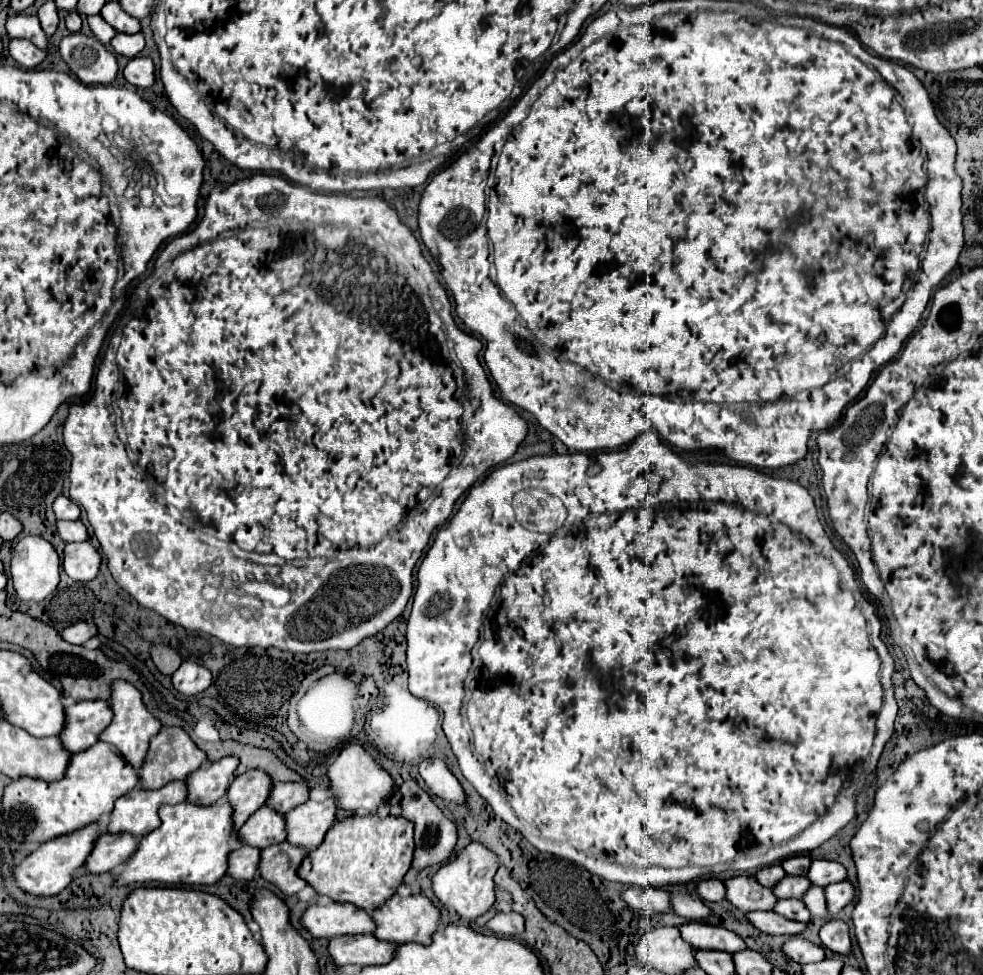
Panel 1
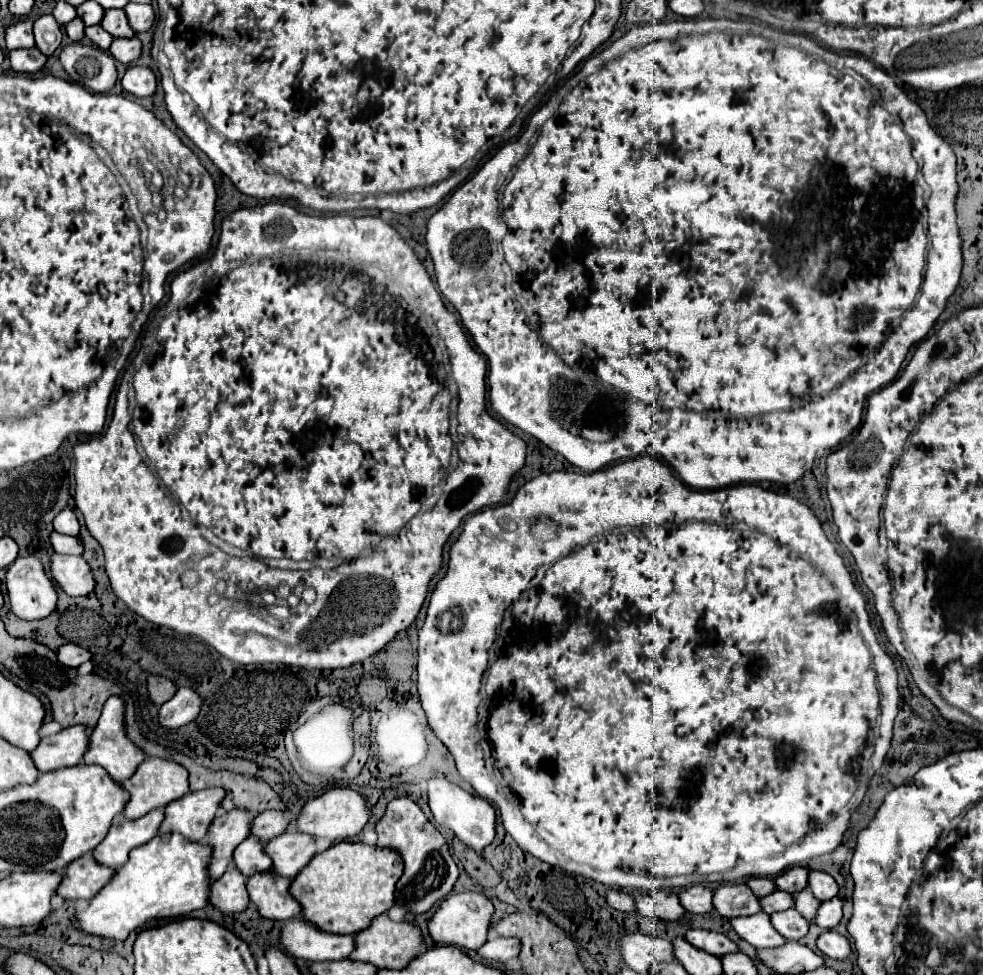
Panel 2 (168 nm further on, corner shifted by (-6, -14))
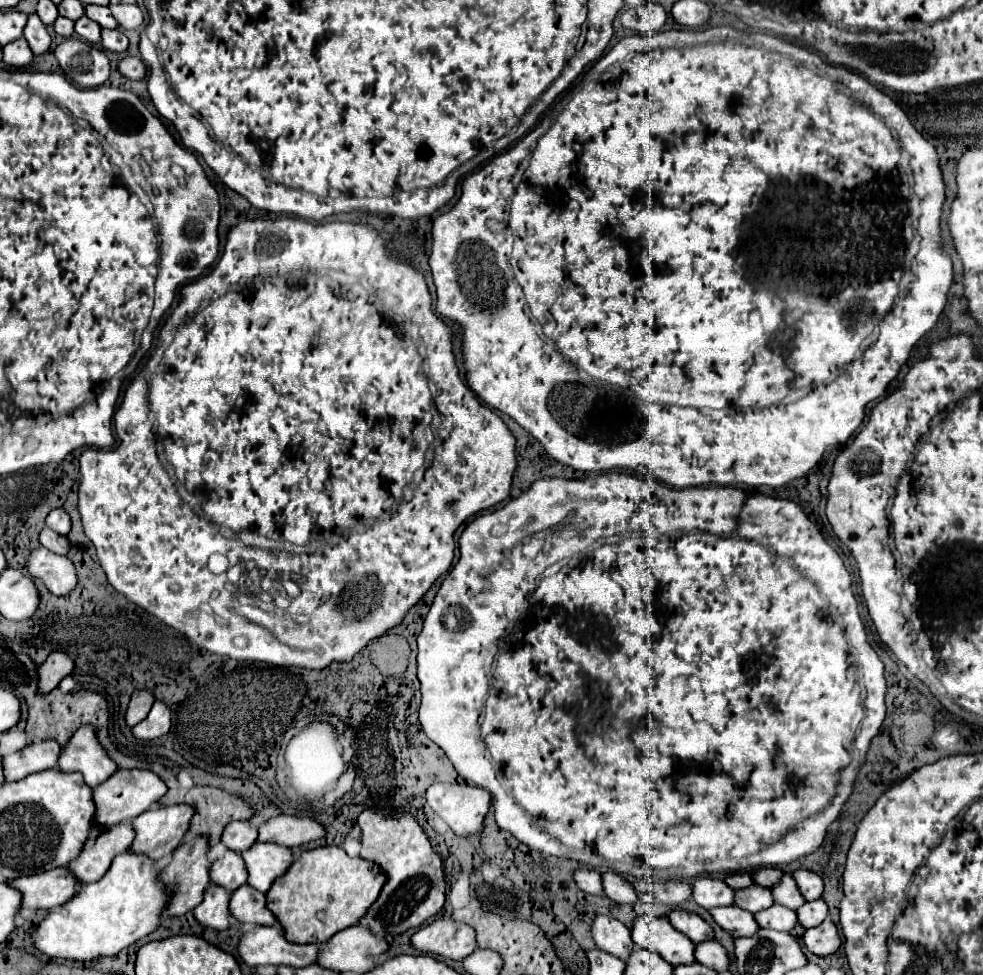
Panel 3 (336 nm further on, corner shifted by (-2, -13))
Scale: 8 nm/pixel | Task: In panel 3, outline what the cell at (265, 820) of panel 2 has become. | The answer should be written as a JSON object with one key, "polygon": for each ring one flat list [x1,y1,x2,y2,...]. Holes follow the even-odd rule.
{"polygon":[[244,819,244,821,236,821,236,823,230,823,226,829,224,829,224,835,222,835,222,843,232,849,232,851,246,851,250,849,254,843,256,843,256,837,258,837,258,827]]}

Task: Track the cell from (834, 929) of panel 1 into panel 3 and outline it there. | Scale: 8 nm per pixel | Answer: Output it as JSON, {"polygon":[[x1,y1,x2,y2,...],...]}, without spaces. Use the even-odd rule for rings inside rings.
{"polygon":[[826,919,822,925,818,925,814,929,808,929,804,933,804,945,810,953,826,957,826,955,836,953,840,949,842,941,840,941,838,929,832,923,832,919]]}

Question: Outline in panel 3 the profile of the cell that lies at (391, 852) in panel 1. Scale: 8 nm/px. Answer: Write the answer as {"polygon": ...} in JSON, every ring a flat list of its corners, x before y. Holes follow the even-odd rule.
{"polygon":[[334,845,318,847,318,849,306,851,284,873,284,877,276,879,274,885,270,887,270,891,266,893,266,899,268,899,268,909,276,915,276,919,284,927,284,935,288,941,292,941,292,943,326,943,332,935,336,935,338,931,342,931,346,927,356,925,366,915,370,905,380,895,384,881,386,881,386,875,380,869,380,865,376,865,374,861,350,857,350,855,346,855,344,849,334,847]]}

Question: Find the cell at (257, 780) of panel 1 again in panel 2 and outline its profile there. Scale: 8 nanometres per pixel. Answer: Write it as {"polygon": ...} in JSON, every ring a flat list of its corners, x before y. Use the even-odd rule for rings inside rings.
{"polygon":[[232,810,218,814,206,834,206,842,212,848,212,860,208,868,208,878,218,880,228,866,232,866,234,848,250,836,252,814,244,810]]}

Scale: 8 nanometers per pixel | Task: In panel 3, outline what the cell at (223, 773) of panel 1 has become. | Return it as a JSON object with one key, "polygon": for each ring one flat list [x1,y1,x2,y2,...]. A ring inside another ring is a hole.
{"polygon":[[186,803,168,805,168,807,152,807,152,809,144,811,142,815,138,815,132,821,132,825,136,827,136,839,130,847,130,851,146,853,148,857,152,857,156,861,156,869,161,871,170,863,176,847,182,843,182,839,190,831,190,819,194,817,194,813,196,813,196,807,186,805]]}

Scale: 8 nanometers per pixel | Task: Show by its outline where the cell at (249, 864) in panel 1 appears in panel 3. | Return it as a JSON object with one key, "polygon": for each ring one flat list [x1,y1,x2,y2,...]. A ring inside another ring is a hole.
{"polygon":[[208,885,204,891,204,901,194,909,196,919,212,929,228,929,230,925,230,891,224,891,220,885]]}

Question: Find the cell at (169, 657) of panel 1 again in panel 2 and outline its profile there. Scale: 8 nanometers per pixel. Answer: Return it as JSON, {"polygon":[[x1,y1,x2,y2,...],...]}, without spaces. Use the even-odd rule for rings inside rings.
{"polygon":[[148,676,148,698,152,704,164,704,164,700,170,700,174,692,176,684,172,680,166,680,162,676]]}

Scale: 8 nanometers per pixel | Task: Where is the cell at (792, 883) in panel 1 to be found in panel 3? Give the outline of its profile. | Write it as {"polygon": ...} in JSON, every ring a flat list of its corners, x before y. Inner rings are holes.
{"polygon":[[752,885,748,889,740,889,736,891,736,907,750,911,750,913,758,913,762,909,768,909,774,905,774,897,772,891,760,885]]}

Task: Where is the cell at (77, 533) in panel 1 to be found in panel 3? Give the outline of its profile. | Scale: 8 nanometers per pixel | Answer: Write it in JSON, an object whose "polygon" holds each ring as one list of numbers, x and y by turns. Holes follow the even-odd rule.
{"polygon":[[44,527,44,529,40,531,40,543,42,543,46,549,50,549,52,553,58,553,58,555,66,555,66,553,70,551,70,541,68,541,68,537,58,535,56,531,52,531,52,529,48,529,48,527]]}

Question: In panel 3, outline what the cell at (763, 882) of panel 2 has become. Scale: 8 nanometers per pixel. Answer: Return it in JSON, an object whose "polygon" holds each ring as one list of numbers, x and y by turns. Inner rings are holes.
{"polygon":[[734,873,730,877,726,877,726,883,732,887,732,889,746,889,750,885,754,885,754,879,750,873]]}

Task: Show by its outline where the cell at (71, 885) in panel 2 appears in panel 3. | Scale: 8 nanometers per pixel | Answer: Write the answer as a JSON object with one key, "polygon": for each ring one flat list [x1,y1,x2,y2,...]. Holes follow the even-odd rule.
{"polygon":[[56,867,24,879,14,879,10,885,22,893,24,909,52,909,68,903,78,893,80,881,70,867]]}

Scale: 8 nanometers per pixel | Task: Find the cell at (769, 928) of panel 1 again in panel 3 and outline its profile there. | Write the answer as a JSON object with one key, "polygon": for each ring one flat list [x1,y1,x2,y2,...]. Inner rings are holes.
{"polygon":[[718,907,718,909,712,909,710,915,732,937,752,937,760,929,756,925,754,915,744,911,744,909,740,909,740,907]]}

